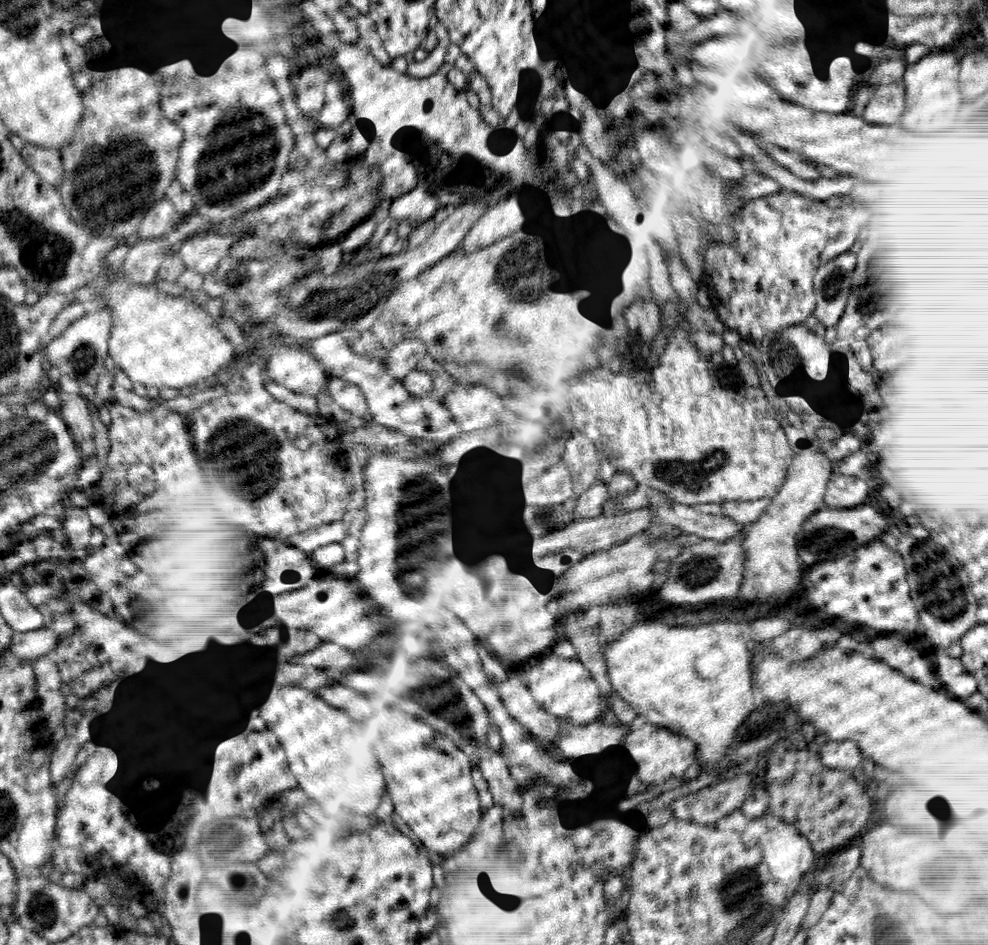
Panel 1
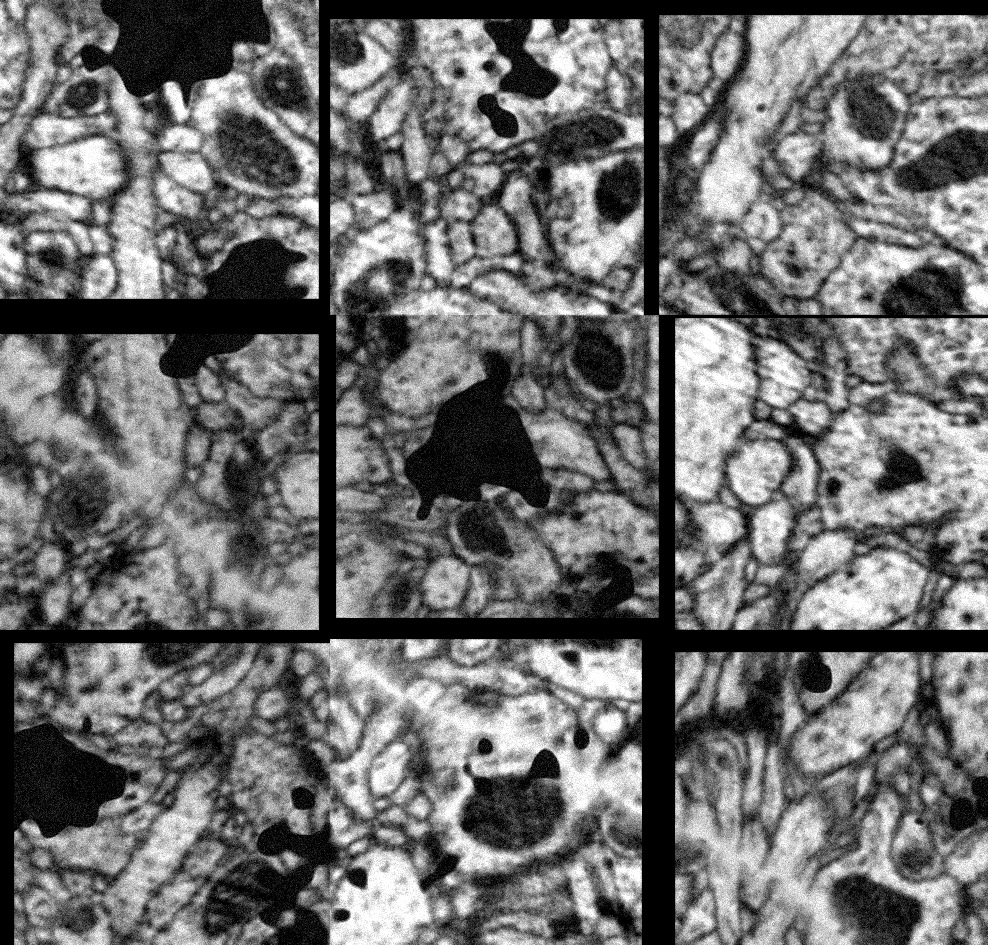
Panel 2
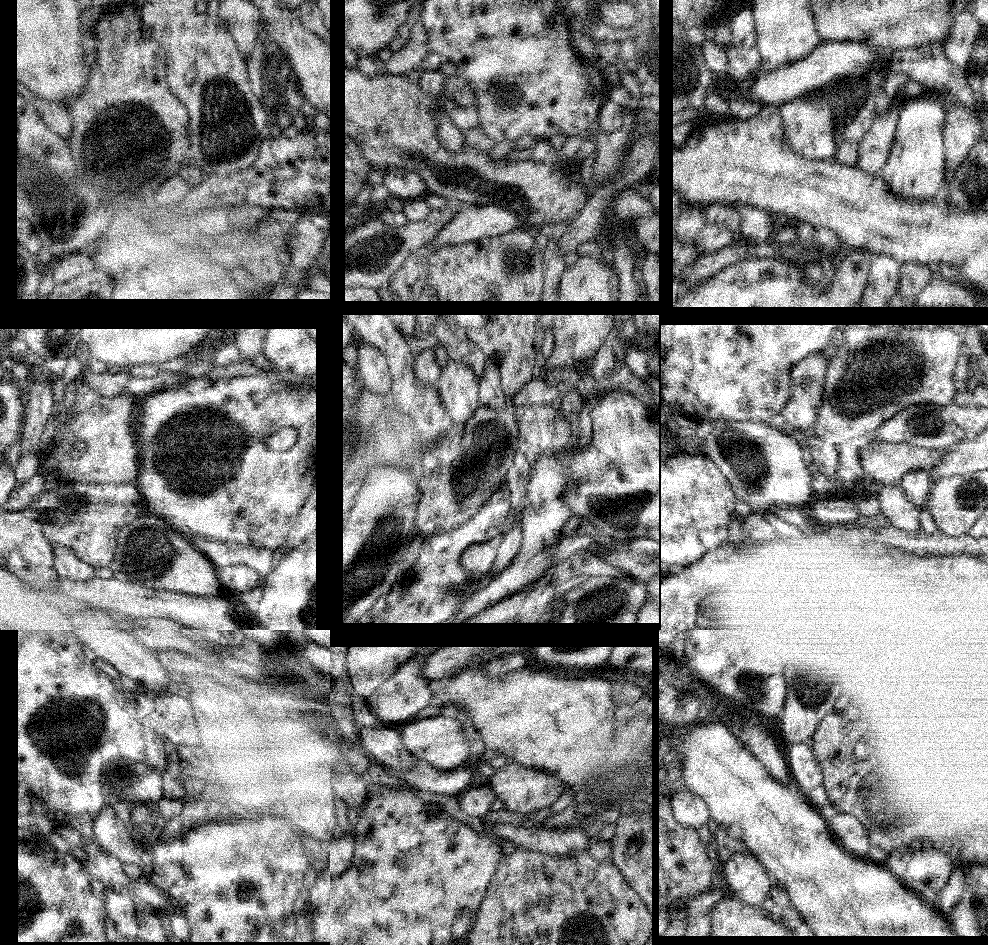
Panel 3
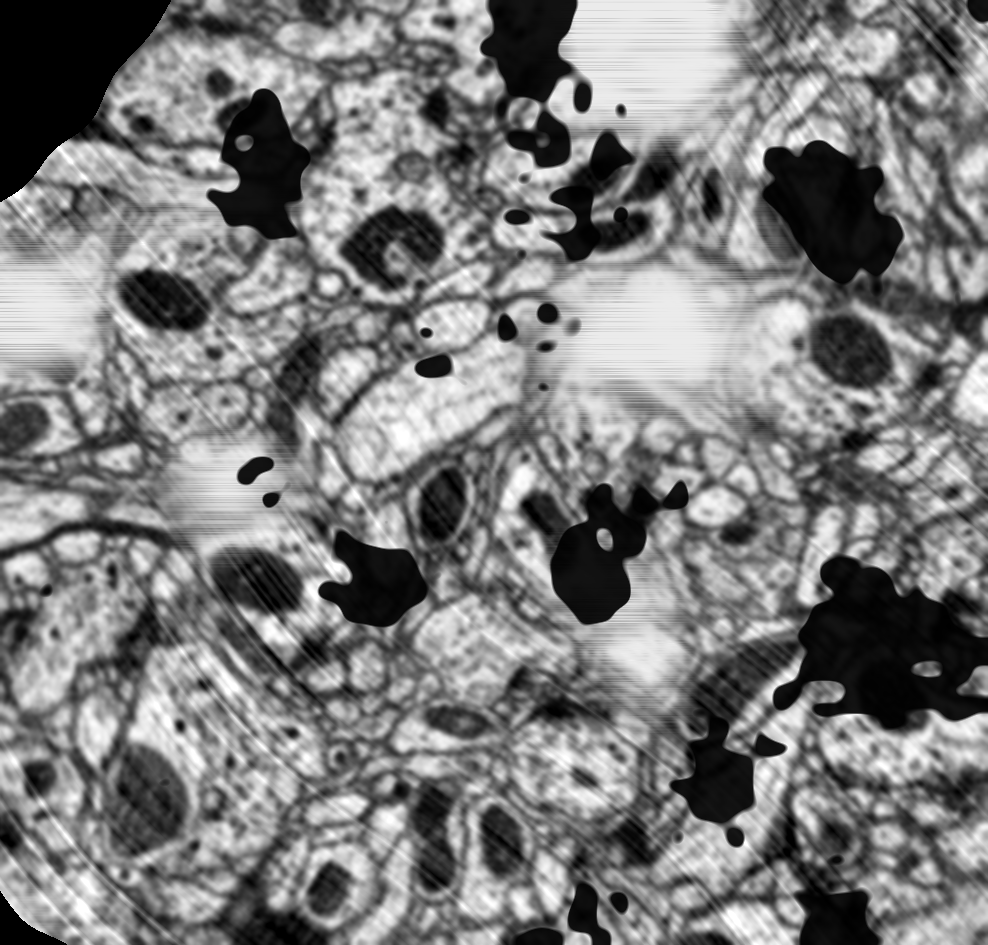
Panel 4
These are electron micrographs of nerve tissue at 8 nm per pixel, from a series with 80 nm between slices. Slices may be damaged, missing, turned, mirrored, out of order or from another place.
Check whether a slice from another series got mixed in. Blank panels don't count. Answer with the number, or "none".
none

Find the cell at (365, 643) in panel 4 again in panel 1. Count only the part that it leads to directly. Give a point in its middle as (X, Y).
(846, 491)

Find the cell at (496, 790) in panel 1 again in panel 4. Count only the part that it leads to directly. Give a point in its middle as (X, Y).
(630, 232)

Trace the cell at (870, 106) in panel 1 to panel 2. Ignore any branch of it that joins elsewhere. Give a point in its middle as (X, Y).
(65, 206)

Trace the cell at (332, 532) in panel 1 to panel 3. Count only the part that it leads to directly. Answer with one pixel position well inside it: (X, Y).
(222, 555)

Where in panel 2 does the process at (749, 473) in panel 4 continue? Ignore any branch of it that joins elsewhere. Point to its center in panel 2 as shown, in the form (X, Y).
(420, 644)

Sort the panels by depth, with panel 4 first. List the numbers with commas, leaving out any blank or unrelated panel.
4, 2, 3, 1

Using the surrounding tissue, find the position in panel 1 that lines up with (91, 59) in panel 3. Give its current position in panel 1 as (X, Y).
(71, 82)

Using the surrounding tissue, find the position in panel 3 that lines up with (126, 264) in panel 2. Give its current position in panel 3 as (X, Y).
(813, 177)

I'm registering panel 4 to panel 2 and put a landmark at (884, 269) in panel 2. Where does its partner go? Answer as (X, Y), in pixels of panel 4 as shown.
(163, 343)

